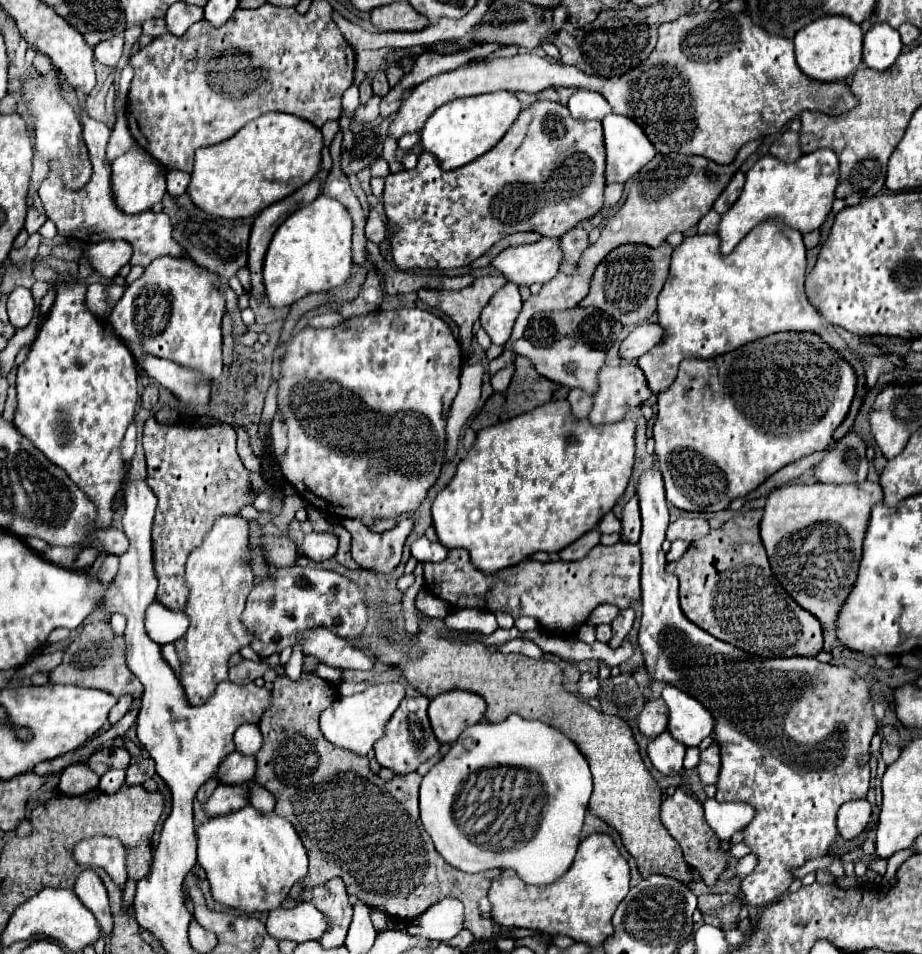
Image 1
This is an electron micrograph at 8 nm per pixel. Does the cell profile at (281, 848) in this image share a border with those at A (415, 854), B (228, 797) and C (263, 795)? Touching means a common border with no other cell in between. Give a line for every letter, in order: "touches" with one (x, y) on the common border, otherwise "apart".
A: touches (299, 839)
B: touches (227, 813)
C: touches (259, 810)

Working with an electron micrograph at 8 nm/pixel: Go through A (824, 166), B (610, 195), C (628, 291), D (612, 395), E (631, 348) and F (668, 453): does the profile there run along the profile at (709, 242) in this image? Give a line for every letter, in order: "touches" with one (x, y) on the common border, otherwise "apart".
A: touches (752, 229)
B: apart
C: touches (665, 280)
D: touches (645, 377)
E: touches (657, 344)
F: touches (733, 350)

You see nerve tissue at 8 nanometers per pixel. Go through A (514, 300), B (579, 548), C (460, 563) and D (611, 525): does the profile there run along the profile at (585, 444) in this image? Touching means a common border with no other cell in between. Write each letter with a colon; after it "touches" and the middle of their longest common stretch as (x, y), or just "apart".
A: apart
B: touches (576, 539)
C: touches (480, 569)
D: touches (602, 517)

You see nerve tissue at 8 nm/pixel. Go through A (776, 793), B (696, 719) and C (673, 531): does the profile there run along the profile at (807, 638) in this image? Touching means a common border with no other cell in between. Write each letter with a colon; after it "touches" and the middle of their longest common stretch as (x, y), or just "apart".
A: touches (717, 637)
B: apart
C: touches (701, 538)

